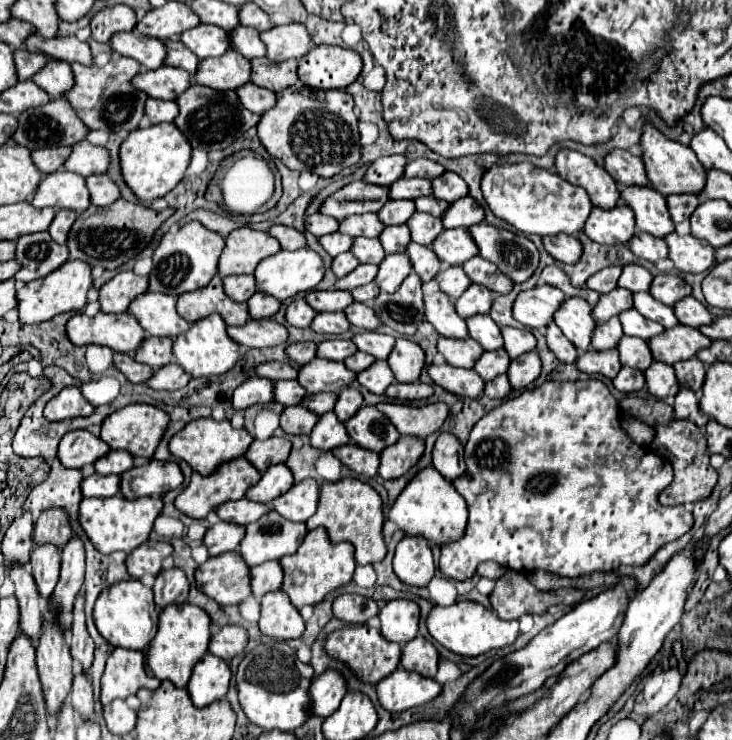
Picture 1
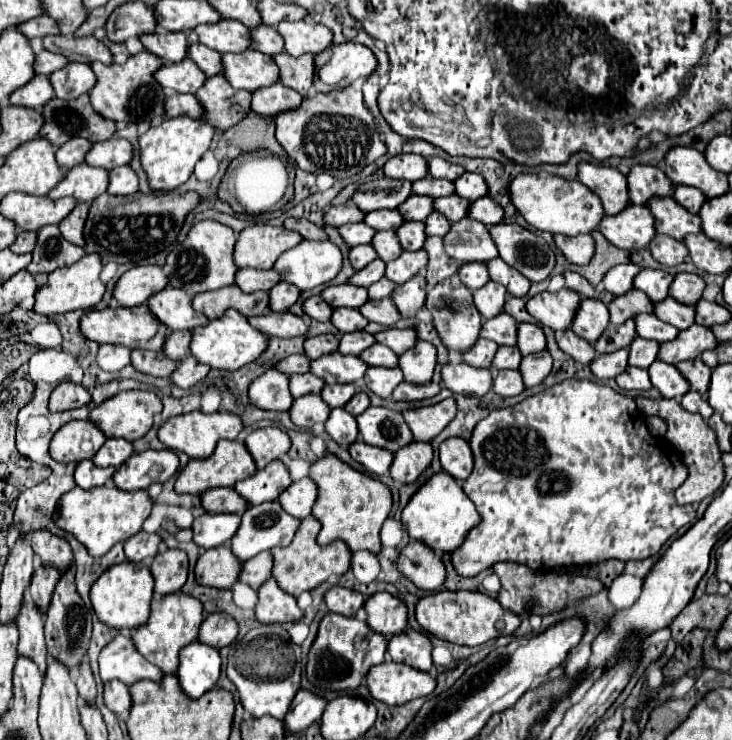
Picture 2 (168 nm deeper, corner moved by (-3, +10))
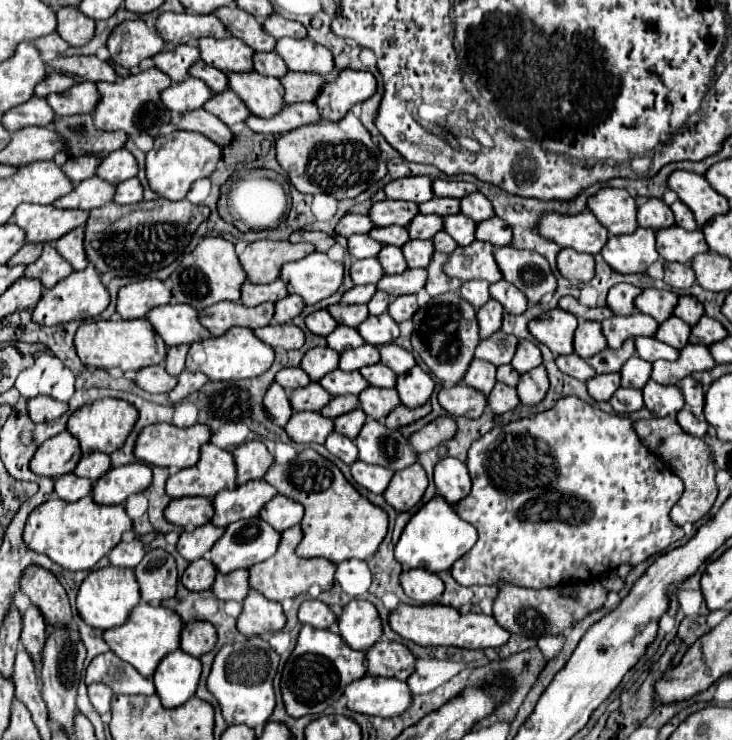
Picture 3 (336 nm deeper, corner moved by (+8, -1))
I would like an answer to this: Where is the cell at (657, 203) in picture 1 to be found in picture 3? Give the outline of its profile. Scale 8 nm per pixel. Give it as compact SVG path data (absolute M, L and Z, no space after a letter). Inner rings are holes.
M673 226L657 232L657 252L667 262L689 264L693 256L709 252L709 246L705 244L701 230L687 232L679 226Z

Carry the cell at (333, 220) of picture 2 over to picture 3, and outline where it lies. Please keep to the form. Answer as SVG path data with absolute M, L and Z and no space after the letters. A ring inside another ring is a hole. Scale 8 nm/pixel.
M347 214L341 218L341 222L337 224L337 234L341 236L353 236L353 234L367 234L375 228L373 220L369 220L369 216L361 216L361 214Z

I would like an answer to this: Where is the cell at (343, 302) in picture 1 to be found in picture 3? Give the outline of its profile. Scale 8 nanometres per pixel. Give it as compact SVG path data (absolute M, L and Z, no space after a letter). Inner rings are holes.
M335 304L335 306L329 306L327 310L329 310L329 314L339 324L345 324L345 326L351 326L351 328L357 328L369 316L367 306L343 306L343 304Z

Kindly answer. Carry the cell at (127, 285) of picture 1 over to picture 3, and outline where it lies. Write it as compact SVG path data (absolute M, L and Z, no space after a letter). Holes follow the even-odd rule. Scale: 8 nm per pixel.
M147 278L121 288L117 298L117 312L121 314L123 320L147 318L149 310L169 302L171 302L171 292L165 286L165 282Z

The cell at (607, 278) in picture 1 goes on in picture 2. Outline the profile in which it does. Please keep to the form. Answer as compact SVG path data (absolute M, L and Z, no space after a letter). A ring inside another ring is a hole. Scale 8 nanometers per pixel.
M622 263L622 265L614 265L602 279L602 287L606 291L610 291L612 295L624 295L626 291L632 289L632 281L634 275L640 271L638 265L634 263Z

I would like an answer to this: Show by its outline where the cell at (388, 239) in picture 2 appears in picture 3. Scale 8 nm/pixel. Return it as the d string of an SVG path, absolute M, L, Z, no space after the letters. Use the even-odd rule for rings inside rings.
M385 246L377 258L381 260L387 274L399 274L399 272L407 270L405 256L403 256L401 248L397 248L397 246Z

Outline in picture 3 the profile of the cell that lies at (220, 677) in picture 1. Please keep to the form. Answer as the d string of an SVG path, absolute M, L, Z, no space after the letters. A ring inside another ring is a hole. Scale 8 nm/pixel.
M181 650L169 652L165 660L157 666L157 672L153 674L155 692L161 698L161 704L165 708L177 708L189 700L195 690L201 676L201 662L195 656L189 656Z

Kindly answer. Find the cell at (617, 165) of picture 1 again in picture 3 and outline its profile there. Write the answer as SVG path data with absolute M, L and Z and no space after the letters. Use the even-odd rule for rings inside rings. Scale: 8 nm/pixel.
M649 198L645 200L645 204L637 206L637 220L641 228L651 228L655 232L661 228L675 226L671 208L659 198Z

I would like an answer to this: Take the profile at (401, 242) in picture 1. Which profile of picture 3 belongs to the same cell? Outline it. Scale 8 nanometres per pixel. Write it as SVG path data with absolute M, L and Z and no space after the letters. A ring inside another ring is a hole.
M409 240L403 248L409 268L427 268L429 260L433 258L433 240Z

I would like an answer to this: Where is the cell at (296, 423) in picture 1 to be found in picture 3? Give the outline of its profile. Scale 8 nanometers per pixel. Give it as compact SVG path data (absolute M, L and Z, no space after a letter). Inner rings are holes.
M295 412L285 430L295 442L323 444L325 438L333 432L333 420L325 418L321 412Z

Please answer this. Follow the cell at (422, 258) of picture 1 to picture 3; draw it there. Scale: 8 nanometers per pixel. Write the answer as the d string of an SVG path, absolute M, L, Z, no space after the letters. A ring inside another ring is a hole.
M435 252L433 260L431 260L431 266L427 268L429 272L429 278L427 278L427 284L425 284L425 290L431 294L431 296L439 296L443 292L449 292L449 290L459 290L461 288L461 280L453 280L445 274L445 264L447 264L449 256L441 254L441 252Z

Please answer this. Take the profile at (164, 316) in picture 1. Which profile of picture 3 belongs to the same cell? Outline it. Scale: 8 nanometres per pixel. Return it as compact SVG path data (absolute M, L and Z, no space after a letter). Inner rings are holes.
M165 304L149 312L149 322L167 346L193 344L209 338L209 330L197 320L197 310L189 304Z

